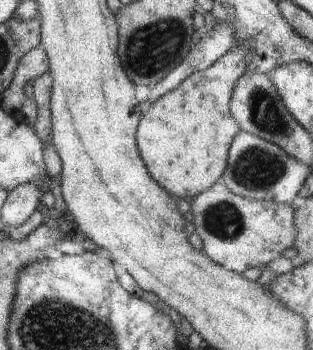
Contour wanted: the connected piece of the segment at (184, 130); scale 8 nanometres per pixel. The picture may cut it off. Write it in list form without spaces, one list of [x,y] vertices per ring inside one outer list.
[[[250,42],[233,46],[214,64],[162,94],[141,115],[135,132],[140,156],[152,178],[172,196],[194,198],[225,172],[230,144],[241,131],[229,104],[238,78],[248,68],[248,58]]]

